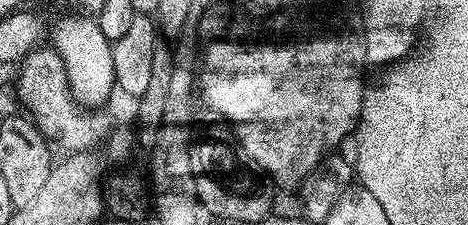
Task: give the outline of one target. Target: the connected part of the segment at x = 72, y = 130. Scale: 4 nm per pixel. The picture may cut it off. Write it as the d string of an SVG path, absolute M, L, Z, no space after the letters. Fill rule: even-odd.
M53 48L43 49L30 50L17 67L22 109L30 115L48 143L67 150L63 152L91 152L102 147L113 129L110 116L102 114L102 109L80 105L69 88L67 69L61 56Z

